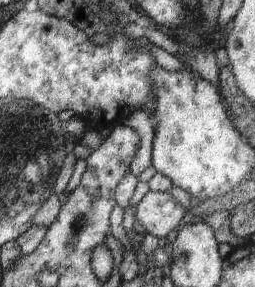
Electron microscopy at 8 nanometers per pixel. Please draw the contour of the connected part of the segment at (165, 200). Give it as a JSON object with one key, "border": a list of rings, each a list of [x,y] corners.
{"border":[[[148,191],[134,209],[134,220],[155,238],[167,236],[171,230],[179,227],[183,218],[183,208],[168,192]]]}

